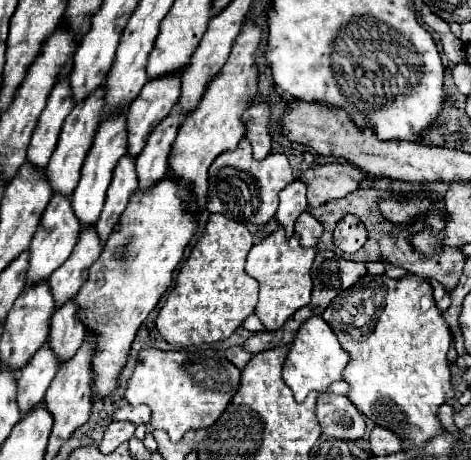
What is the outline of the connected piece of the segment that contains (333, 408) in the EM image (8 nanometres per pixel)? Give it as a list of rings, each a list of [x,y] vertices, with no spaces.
[[[321,393],[315,415],[321,431],[333,439],[359,441],[365,435],[365,417],[345,395]]]

